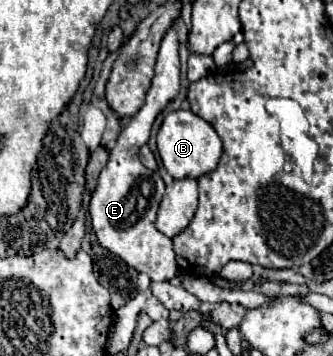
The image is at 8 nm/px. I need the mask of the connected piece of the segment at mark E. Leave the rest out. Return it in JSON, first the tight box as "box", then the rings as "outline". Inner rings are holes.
{"box":[88,27,180,281],"outline":[[[172,27],[170,31],[166,31],[162,39],[158,63],[156,63],[156,75],[152,79],[150,91],[146,93],[146,103],[126,123],[124,131],[120,133],[114,149],[110,151],[110,159],[96,181],[96,189],[92,193],[90,207],[88,207],[98,243],[110,253],[124,259],[132,269],[146,273],[152,281],[172,281],[178,273],[178,267],[176,267],[170,237],[162,235],[154,227],[156,211],[164,195],[164,181],[158,171],[150,171],[140,163],[138,149],[148,141],[156,115],[166,107],[166,103],[170,103],[170,99],[178,95],[178,89],[180,89],[178,35]]]}

